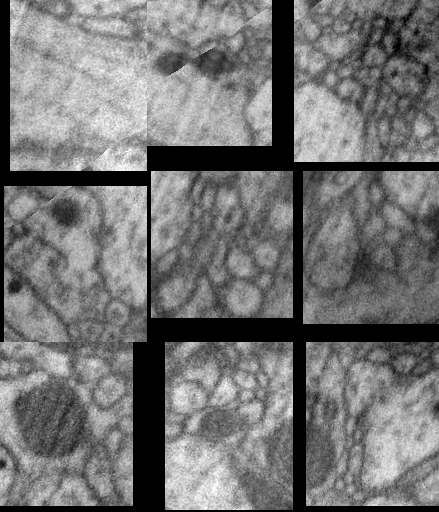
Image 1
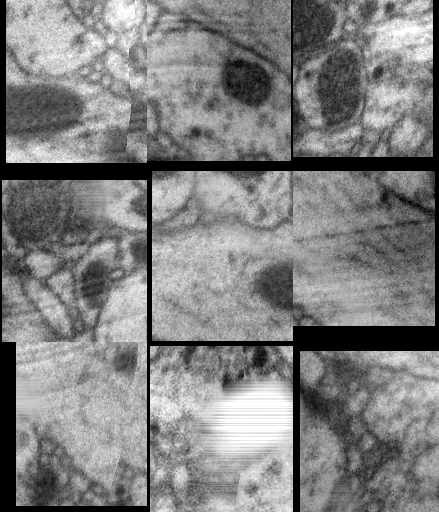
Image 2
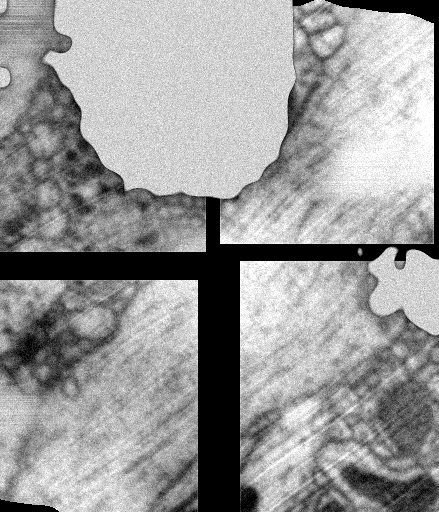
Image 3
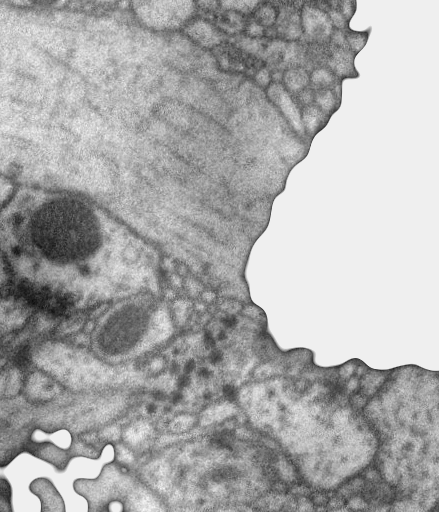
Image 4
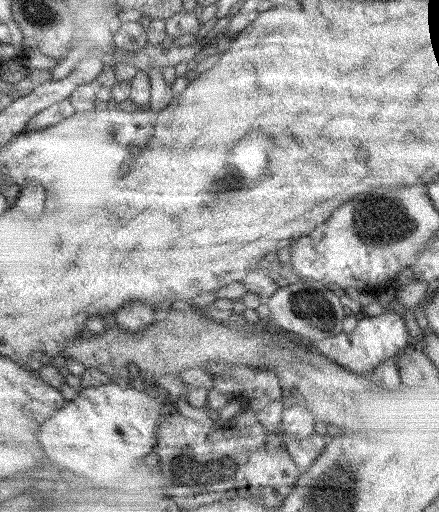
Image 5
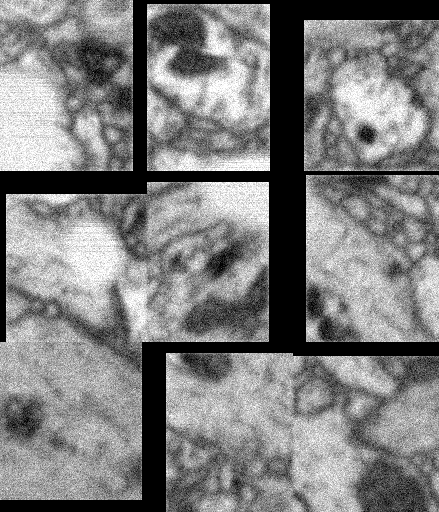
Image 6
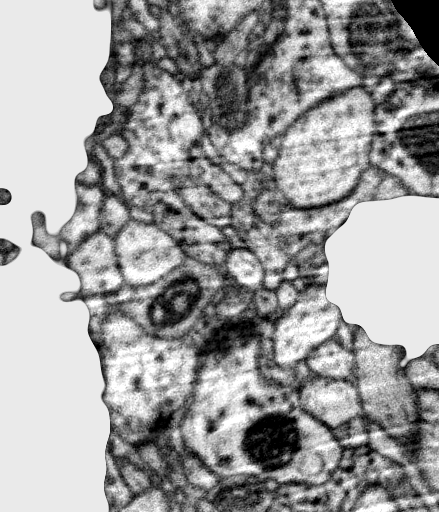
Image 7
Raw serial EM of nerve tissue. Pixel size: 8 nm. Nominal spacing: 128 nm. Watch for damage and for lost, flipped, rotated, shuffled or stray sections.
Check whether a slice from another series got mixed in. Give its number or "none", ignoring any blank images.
7

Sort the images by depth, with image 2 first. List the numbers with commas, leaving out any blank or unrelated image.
2, 3, 4, 5, 6, 1

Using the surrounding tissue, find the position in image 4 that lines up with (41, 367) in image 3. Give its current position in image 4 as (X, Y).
(348, 381)

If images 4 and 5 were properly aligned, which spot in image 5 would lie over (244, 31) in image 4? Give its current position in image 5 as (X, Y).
(198, 29)

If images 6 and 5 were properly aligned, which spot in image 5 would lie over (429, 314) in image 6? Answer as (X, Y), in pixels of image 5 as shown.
(136, 159)

